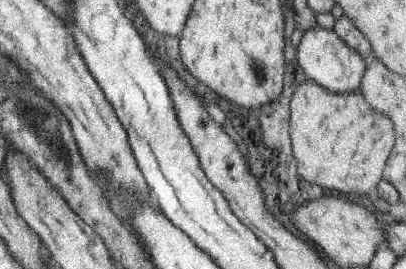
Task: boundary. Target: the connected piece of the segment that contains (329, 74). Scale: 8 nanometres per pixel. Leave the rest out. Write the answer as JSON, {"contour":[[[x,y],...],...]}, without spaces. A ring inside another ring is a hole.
{"contour":[[[313,26],[305,30],[296,54],[306,80],[311,80],[335,93],[358,91],[366,74],[367,60],[332,30]]]}

